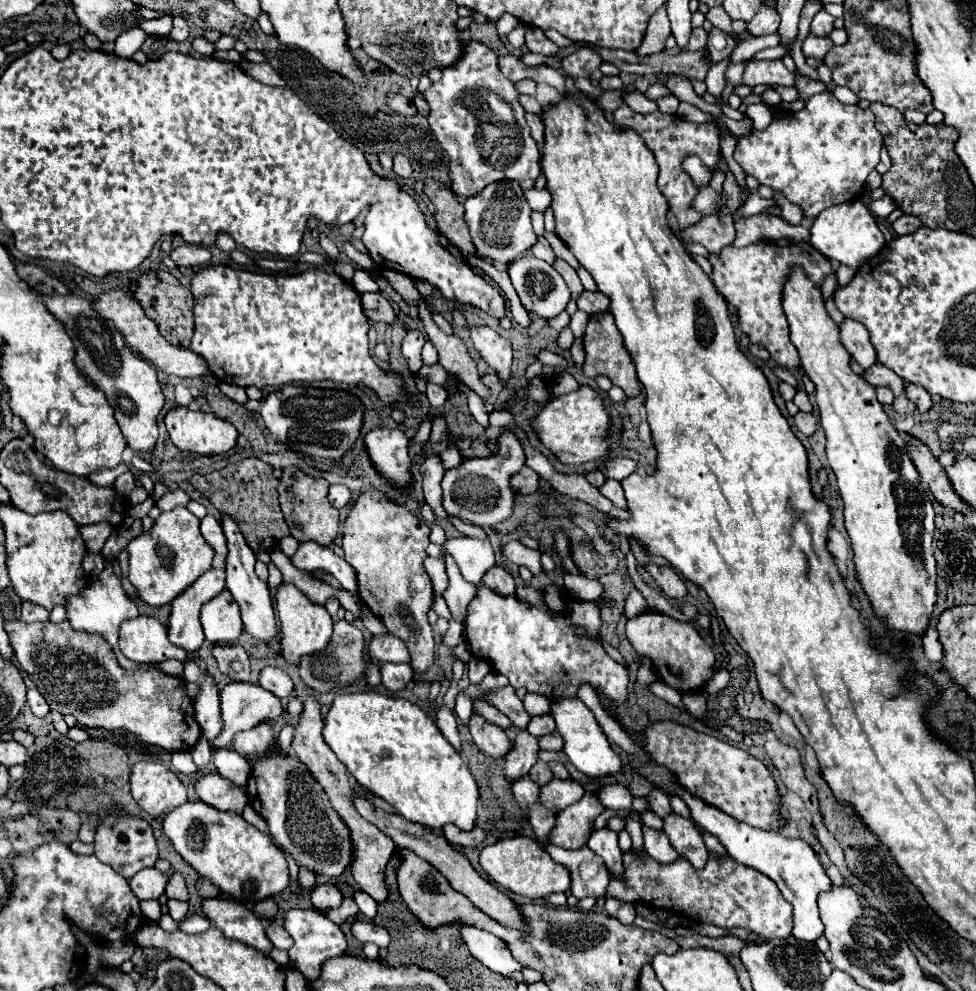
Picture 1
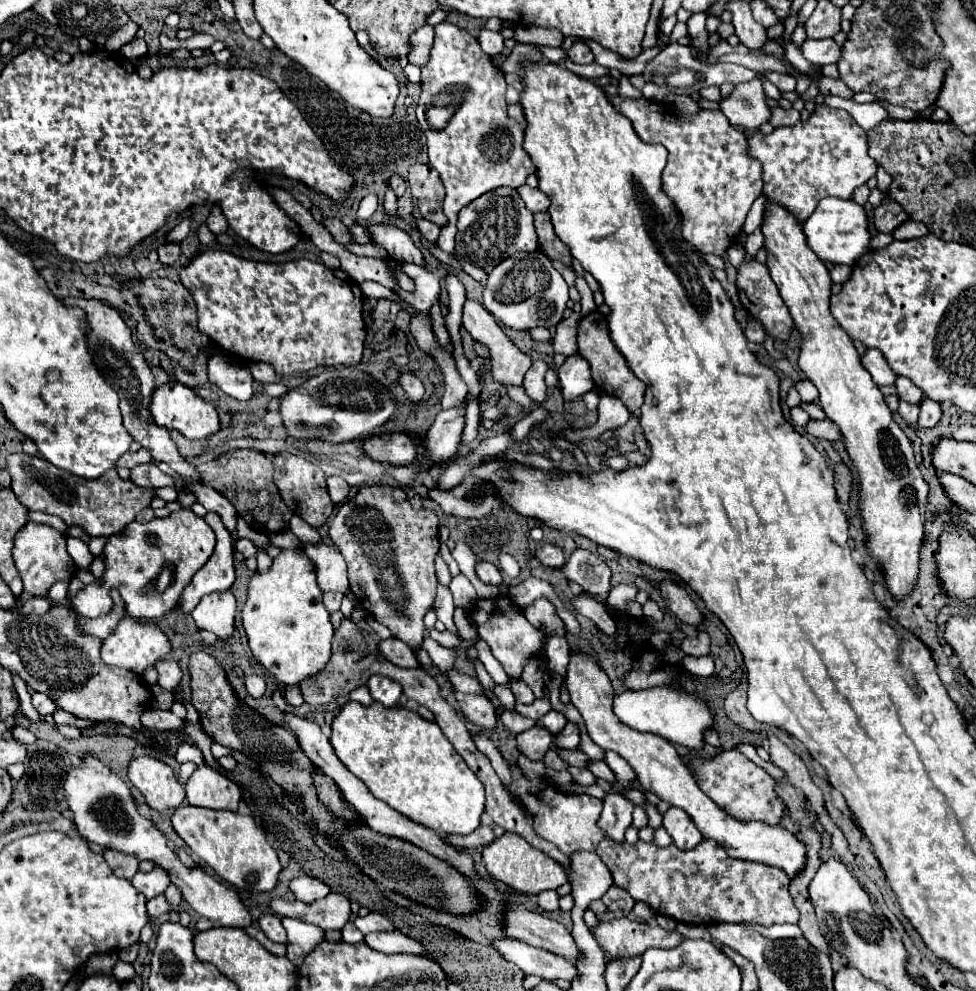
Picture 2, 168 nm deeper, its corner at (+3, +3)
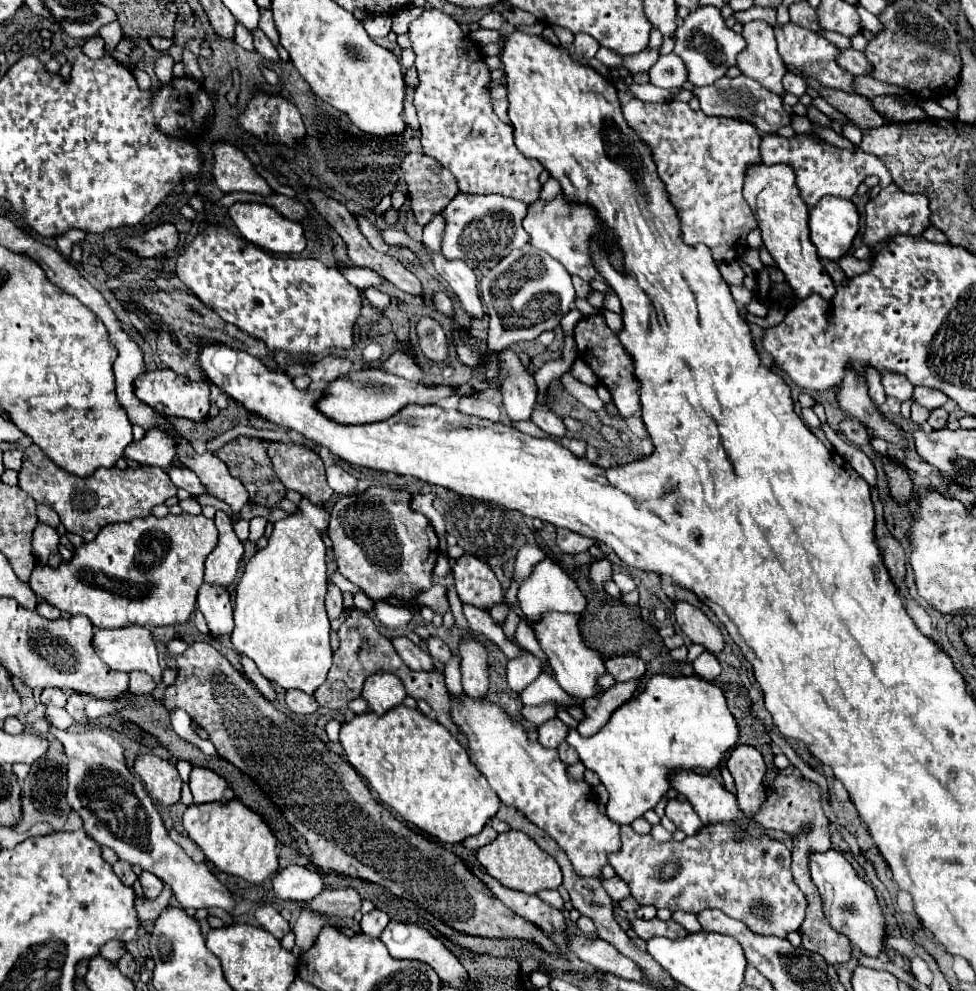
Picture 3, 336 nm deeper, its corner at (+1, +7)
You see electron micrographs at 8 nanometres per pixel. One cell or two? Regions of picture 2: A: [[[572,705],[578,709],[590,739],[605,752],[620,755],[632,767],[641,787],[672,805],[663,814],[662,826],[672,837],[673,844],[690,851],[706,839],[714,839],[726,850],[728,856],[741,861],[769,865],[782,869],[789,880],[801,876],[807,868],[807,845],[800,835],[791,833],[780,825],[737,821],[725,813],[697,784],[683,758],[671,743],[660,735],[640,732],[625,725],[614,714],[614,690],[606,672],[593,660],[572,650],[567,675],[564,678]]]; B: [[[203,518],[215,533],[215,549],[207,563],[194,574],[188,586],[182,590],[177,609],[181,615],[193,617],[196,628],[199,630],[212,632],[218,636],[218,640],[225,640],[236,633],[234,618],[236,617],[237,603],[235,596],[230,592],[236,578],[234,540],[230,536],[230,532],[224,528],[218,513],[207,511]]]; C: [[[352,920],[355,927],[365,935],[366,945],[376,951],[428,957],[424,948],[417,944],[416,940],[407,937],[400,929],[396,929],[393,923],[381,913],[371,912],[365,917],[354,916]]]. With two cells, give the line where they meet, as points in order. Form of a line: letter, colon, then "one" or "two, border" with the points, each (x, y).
A: two, border (672, 806), (681, 808), (703, 837)
B: two, border (229, 590), (204, 594), (191, 611), (191, 615)
C: two, border (395, 929), (372, 932), (365, 935)

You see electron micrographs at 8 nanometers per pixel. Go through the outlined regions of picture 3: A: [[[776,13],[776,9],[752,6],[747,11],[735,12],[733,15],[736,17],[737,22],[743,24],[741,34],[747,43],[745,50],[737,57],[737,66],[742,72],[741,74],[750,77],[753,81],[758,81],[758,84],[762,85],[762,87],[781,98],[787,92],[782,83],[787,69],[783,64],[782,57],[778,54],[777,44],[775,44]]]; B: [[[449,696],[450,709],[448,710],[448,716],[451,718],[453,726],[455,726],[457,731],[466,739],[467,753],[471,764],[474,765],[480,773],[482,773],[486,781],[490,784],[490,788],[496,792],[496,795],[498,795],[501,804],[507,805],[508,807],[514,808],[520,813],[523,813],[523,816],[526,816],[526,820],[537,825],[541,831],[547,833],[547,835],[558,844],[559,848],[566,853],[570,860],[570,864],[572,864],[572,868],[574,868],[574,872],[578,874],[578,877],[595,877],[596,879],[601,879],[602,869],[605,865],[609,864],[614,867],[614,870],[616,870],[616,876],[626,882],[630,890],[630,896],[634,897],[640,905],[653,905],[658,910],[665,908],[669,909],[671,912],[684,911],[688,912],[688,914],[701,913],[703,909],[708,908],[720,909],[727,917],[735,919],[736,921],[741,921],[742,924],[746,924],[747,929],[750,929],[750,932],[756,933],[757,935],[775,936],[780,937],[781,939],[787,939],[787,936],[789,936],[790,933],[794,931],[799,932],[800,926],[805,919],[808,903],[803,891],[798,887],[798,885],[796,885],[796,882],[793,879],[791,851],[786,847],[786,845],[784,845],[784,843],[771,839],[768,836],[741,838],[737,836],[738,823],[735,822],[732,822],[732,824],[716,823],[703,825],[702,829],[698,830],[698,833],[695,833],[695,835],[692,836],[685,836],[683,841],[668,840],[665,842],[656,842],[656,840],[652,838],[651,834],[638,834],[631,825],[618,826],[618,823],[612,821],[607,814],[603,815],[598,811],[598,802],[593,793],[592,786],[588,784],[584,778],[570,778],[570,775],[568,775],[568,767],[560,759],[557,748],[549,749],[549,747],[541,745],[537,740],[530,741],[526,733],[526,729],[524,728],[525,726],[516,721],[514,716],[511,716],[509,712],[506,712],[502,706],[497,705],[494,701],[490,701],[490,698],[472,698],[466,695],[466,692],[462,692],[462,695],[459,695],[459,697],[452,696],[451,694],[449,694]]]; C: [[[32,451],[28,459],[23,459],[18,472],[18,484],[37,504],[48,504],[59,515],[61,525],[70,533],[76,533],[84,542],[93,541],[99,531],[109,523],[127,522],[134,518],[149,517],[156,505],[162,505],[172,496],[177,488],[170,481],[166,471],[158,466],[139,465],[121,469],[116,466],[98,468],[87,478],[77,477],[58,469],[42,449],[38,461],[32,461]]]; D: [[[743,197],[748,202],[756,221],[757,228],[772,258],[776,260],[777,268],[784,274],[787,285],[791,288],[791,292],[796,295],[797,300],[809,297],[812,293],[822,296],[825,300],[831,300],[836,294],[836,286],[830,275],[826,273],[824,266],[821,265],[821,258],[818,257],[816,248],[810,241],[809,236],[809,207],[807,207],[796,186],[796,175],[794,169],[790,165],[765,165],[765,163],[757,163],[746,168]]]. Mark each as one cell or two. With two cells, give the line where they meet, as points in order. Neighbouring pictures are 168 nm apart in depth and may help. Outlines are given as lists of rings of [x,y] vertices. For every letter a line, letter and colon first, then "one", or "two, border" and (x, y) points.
A: two, border (743, 24), (752, 19), (761, 19), (773, 28)
B: two, border (620, 826), (620, 847), (617, 852), (612, 853), (608, 857), (609, 863)
C: one
D: one

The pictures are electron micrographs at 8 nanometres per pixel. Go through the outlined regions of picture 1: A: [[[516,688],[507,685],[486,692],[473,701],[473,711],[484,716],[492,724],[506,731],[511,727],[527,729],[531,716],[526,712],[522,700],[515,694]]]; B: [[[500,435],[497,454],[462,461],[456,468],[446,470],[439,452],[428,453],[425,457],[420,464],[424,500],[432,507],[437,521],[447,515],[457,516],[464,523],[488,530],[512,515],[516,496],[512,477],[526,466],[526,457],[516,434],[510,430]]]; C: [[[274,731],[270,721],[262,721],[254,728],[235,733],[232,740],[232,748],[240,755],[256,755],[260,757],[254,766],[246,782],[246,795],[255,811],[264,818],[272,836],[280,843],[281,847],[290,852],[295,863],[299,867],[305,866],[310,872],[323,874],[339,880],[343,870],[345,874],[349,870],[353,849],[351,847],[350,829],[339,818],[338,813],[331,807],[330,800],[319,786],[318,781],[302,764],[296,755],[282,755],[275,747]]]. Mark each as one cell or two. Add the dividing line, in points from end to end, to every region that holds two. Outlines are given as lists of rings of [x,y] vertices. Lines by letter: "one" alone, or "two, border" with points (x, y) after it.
A: two, border (474, 701), (481, 699), (486, 703), (492, 704), (514, 726)
B: two, border (446, 470), (440, 485), (441, 504), (447, 514)
C: one

